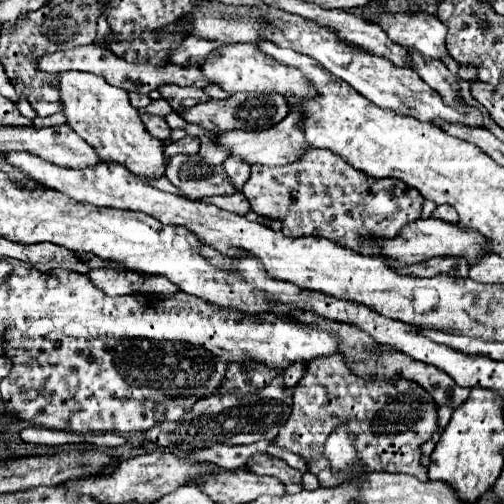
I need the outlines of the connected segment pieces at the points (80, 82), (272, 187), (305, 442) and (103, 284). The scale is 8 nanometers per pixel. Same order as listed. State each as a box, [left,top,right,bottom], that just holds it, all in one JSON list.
[[60,72,168,178],[242,150,420,256],[276,354,438,486],[88,268,130,296]]

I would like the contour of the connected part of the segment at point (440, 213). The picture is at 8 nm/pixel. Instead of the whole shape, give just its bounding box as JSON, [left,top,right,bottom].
[432,204,458,224]

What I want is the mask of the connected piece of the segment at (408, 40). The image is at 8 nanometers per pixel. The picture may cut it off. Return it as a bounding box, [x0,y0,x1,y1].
[372,12,448,60]

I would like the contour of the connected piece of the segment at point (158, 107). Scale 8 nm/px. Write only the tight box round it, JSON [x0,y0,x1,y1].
[142,98,172,116]

